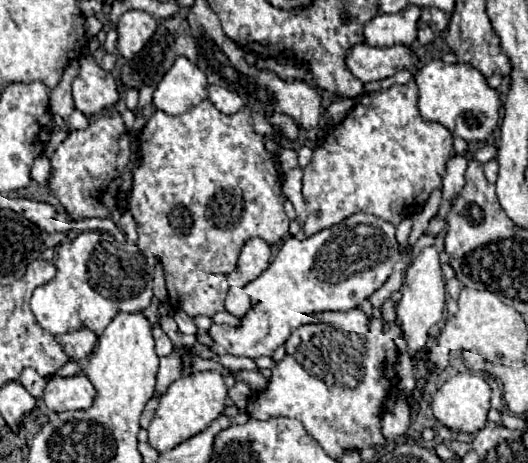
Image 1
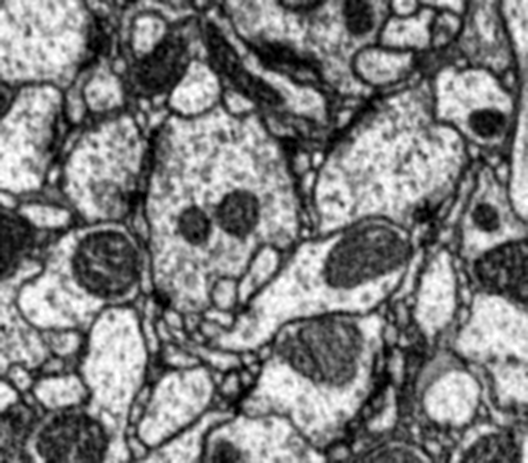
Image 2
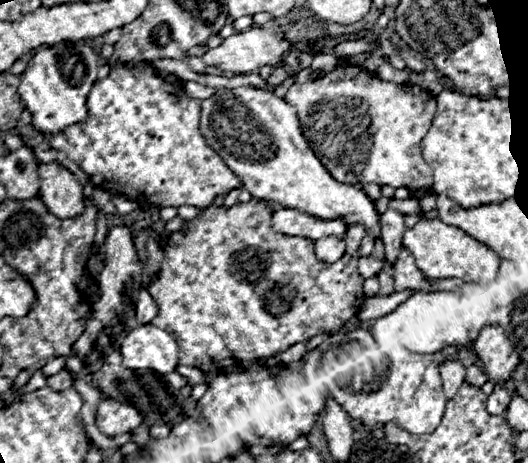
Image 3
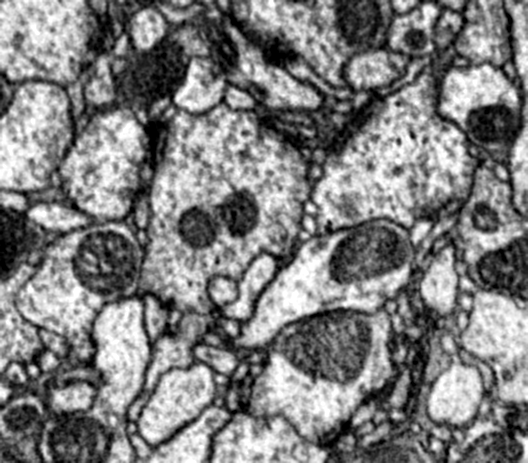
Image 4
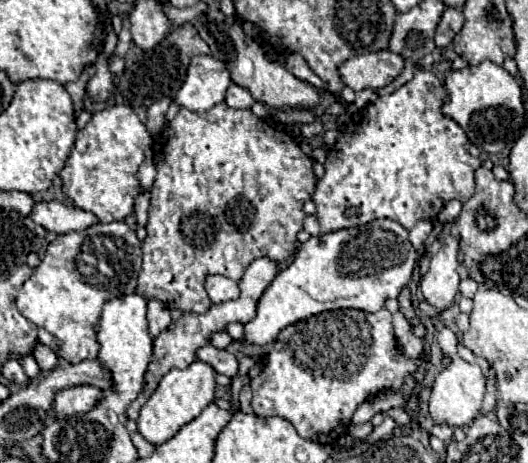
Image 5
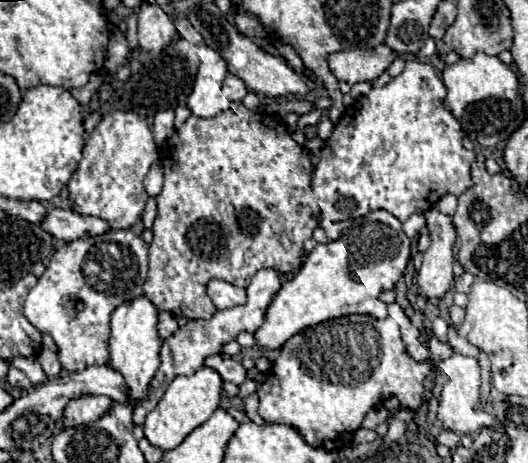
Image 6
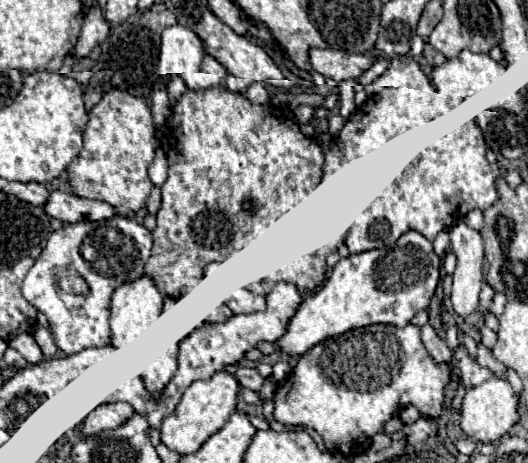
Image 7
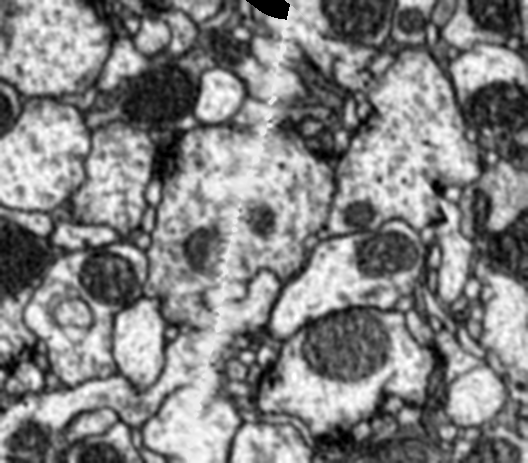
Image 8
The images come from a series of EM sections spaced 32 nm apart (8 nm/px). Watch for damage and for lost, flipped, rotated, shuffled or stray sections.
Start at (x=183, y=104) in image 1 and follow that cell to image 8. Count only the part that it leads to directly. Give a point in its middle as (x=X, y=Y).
(x=221, y=93)

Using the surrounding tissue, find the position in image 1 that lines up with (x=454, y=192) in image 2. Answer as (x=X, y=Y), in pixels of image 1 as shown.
(x=442, y=188)

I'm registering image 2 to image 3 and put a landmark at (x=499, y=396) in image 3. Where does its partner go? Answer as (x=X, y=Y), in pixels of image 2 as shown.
(x=23, y=379)

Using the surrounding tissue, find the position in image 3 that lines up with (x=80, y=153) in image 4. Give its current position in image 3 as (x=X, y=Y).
(x=267, y=426)

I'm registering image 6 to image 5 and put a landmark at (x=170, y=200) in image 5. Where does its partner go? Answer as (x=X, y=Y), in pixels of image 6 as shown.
(x=176, y=208)

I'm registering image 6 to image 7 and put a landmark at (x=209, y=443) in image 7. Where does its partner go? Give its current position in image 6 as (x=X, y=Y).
(x=192, y=437)

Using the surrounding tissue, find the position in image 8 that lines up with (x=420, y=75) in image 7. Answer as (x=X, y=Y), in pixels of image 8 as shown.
(x=434, y=66)

